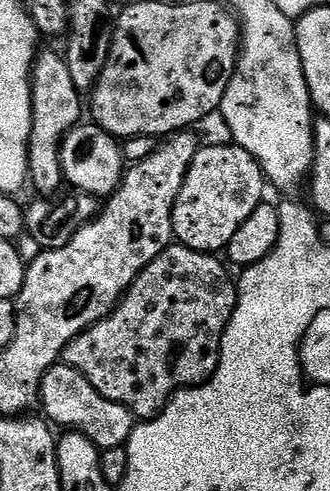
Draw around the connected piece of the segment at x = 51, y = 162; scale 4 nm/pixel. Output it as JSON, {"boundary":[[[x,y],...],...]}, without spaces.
{"boundary":[[[39,50],[34,57],[34,65],[30,68],[30,96],[32,97],[32,133],[28,149],[29,186],[35,187],[42,197],[53,196],[53,191],[61,192],[64,187],[62,166],[60,165],[60,149],[64,137],[72,128],[84,119],[84,95],[76,89],[72,82],[72,73],[68,73],[68,65],[61,54],[54,51]]]}

